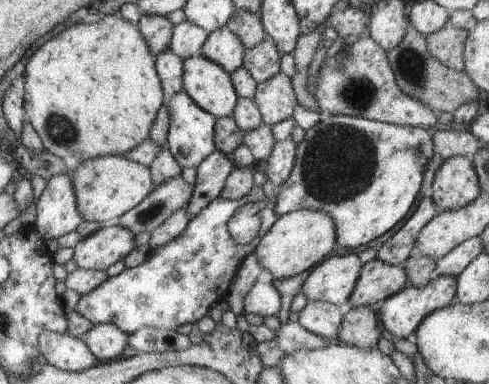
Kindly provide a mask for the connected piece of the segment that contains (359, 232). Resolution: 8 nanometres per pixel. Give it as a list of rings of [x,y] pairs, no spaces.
[[[321,112],[319,122],[317,122],[313,128],[306,130],[303,140],[296,144],[295,166],[293,166],[291,176],[281,184],[281,188],[276,190],[277,201],[274,203],[275,212],[279,217],[301,209],[325,212],[325,214],[331,216],[331,220],[333,220],[333,224],[335,224],[337,247],[355,250],[355,248],[359,248],[359,246],[369,244],[371,240],[375,240],[375,238],[379,238],[379,236],[382,236],[385,232],[389,232],[389,230],[391,230],[397,222],[401,222],[401,218],[405,218],[405,216],[409,214],[409,210],[413,208],[413,202],[415,202],[415,198],[417,198],[421,188],[421,182],[423,182],[425,166],[427,166],[429,160],[433,158],[432,135],[432,130],[425,129],[424,127],[393,125],[375,119],[345,116],[345,114],[333,116],[330,113]]]

